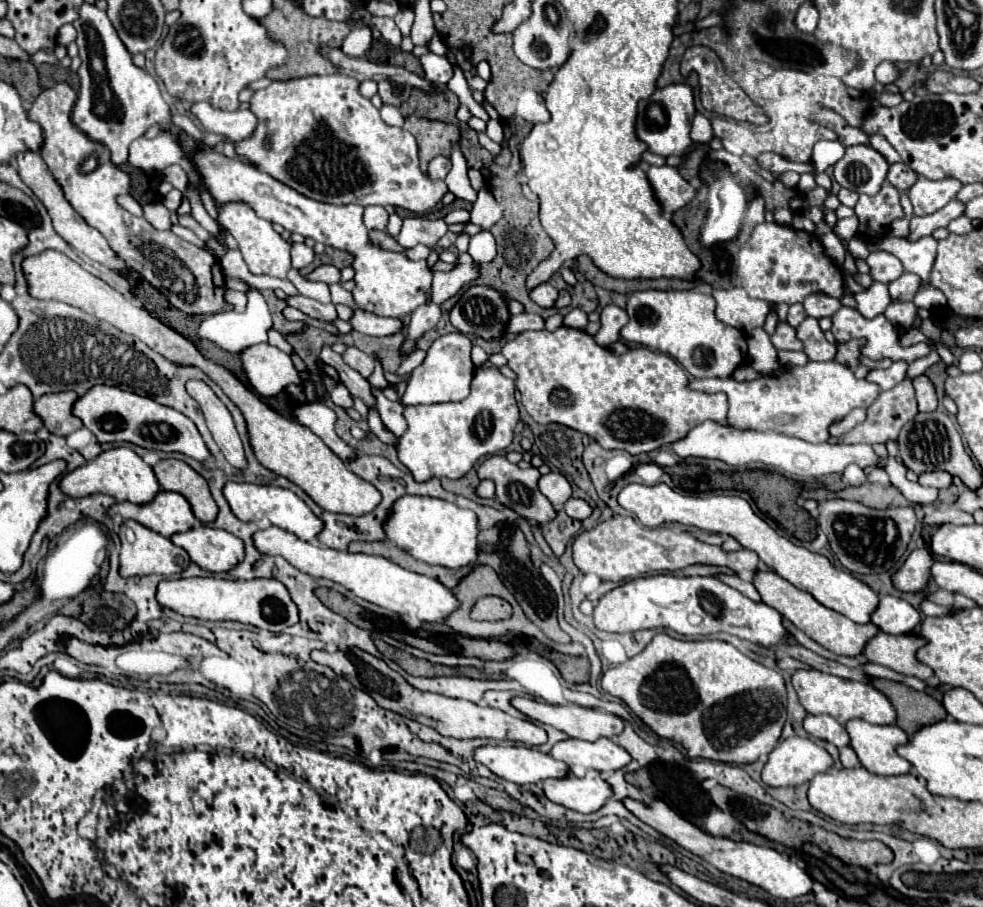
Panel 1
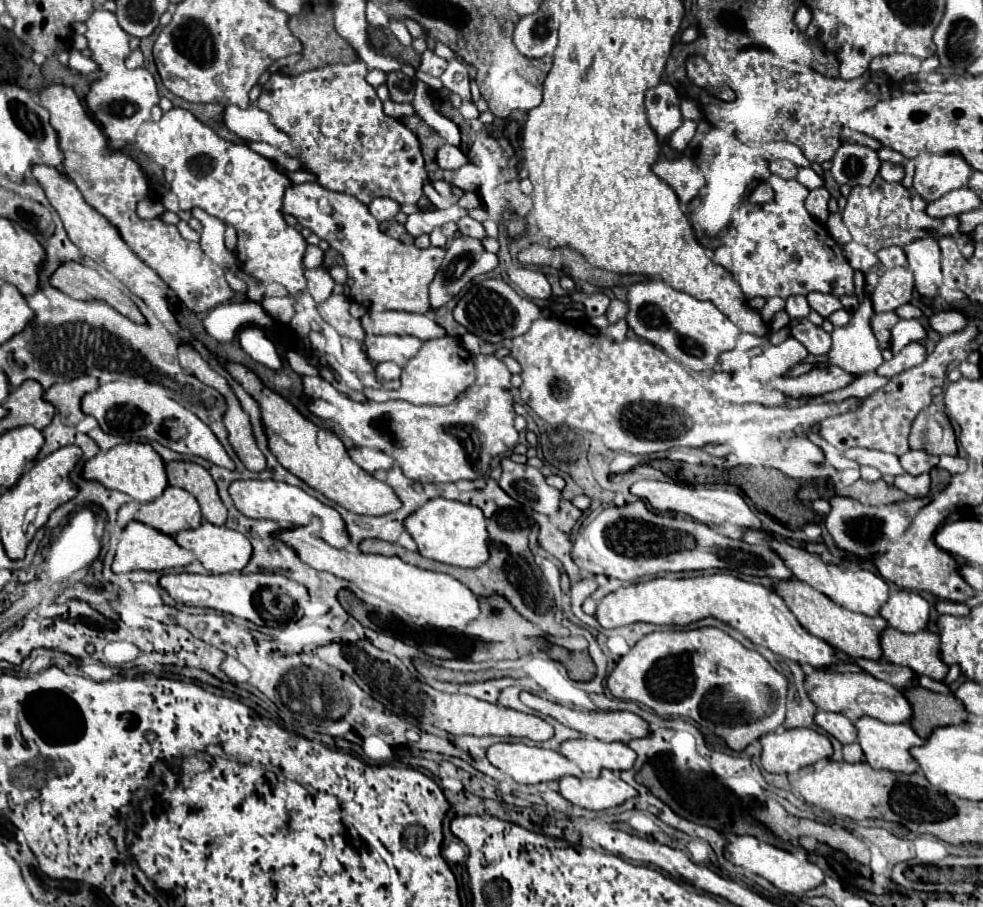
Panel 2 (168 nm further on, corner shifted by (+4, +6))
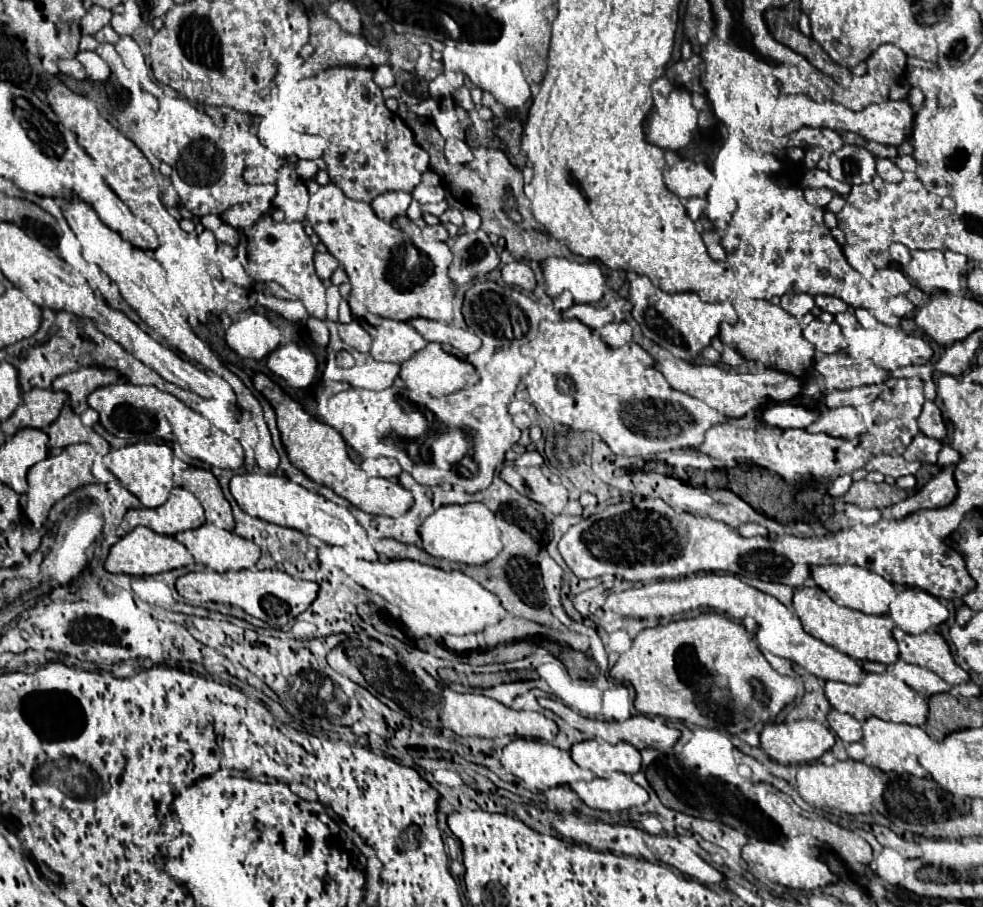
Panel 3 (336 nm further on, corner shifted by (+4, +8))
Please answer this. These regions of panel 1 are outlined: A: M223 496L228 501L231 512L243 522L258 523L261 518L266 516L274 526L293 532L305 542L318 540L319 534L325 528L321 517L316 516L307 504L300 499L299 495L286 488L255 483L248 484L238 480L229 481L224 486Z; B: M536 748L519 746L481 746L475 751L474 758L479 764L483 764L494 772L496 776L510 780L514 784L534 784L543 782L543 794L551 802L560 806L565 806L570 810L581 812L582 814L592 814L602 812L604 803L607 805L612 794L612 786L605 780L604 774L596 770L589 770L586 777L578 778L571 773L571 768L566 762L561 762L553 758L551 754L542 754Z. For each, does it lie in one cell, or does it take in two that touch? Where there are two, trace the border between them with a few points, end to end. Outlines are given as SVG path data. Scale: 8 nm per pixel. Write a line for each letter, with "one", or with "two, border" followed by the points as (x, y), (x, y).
A: one
B: two, border (571, 774), (564, 778), (548, 778), (542, 781)

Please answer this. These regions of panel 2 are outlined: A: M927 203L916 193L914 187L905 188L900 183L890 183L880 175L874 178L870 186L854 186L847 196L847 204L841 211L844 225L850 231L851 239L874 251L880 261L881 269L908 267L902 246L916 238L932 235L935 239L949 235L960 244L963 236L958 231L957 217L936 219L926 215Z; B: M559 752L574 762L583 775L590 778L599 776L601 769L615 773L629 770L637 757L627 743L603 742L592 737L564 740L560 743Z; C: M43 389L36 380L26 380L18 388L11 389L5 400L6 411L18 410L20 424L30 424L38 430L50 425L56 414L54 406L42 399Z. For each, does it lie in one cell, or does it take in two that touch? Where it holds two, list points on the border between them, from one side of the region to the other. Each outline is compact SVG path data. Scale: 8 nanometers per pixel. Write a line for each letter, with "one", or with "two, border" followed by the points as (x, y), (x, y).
A: two, border (901, 247), (893, 244), (881, 247), (874, 252)
B: one
C: one

